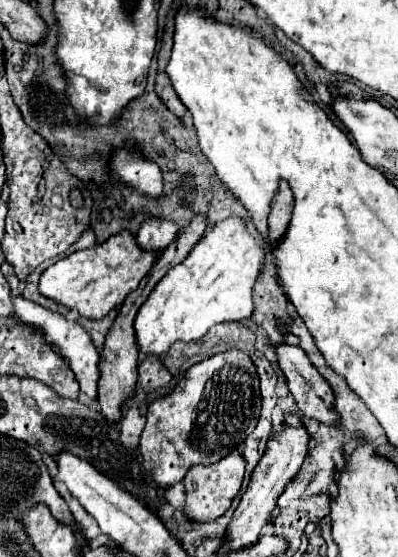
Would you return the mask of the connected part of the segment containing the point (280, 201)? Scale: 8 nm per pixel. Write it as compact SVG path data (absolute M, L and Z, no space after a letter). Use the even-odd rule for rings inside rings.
M281 181L279 185L281 187L271 201L271 211L267 217L267 237L251 235L241 217L227 217L213 225L189 251L185 261L173 267L161 279L161 283L157 283L155 291L135 317L139 351L145 355L163 355L175 341L197 341L217 323L253 317L251 291L265 265L265 253L271 251L285 235L293 211L293 193L287 181Z

